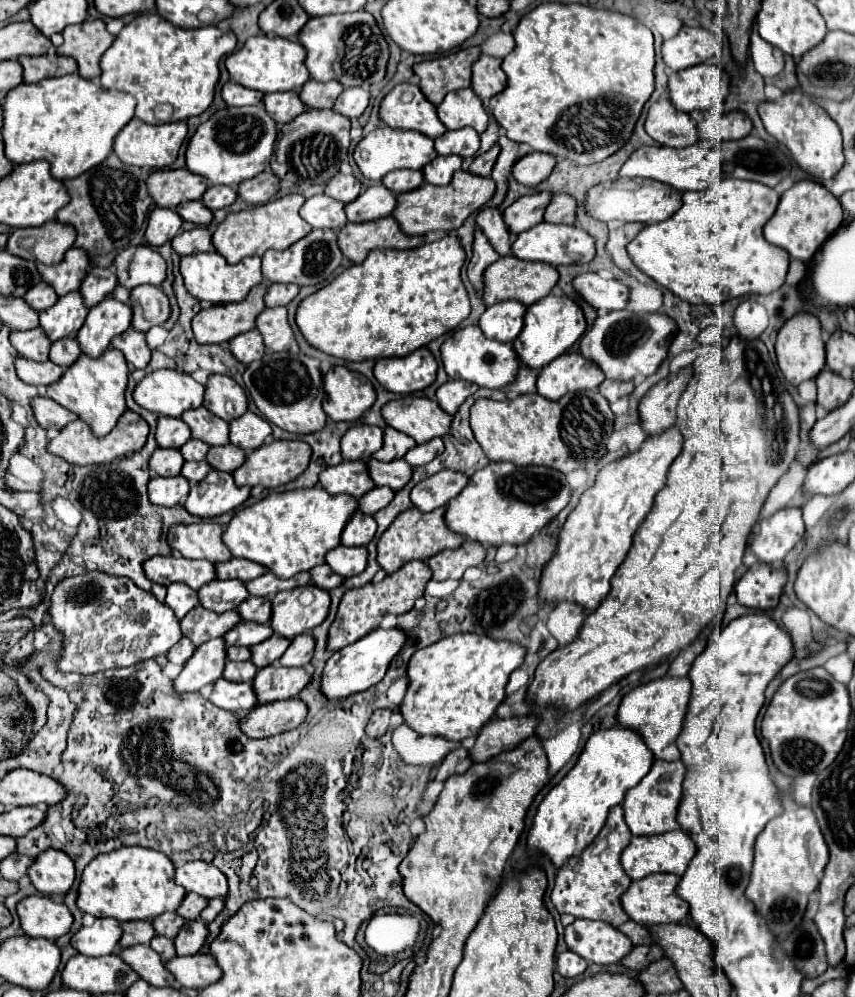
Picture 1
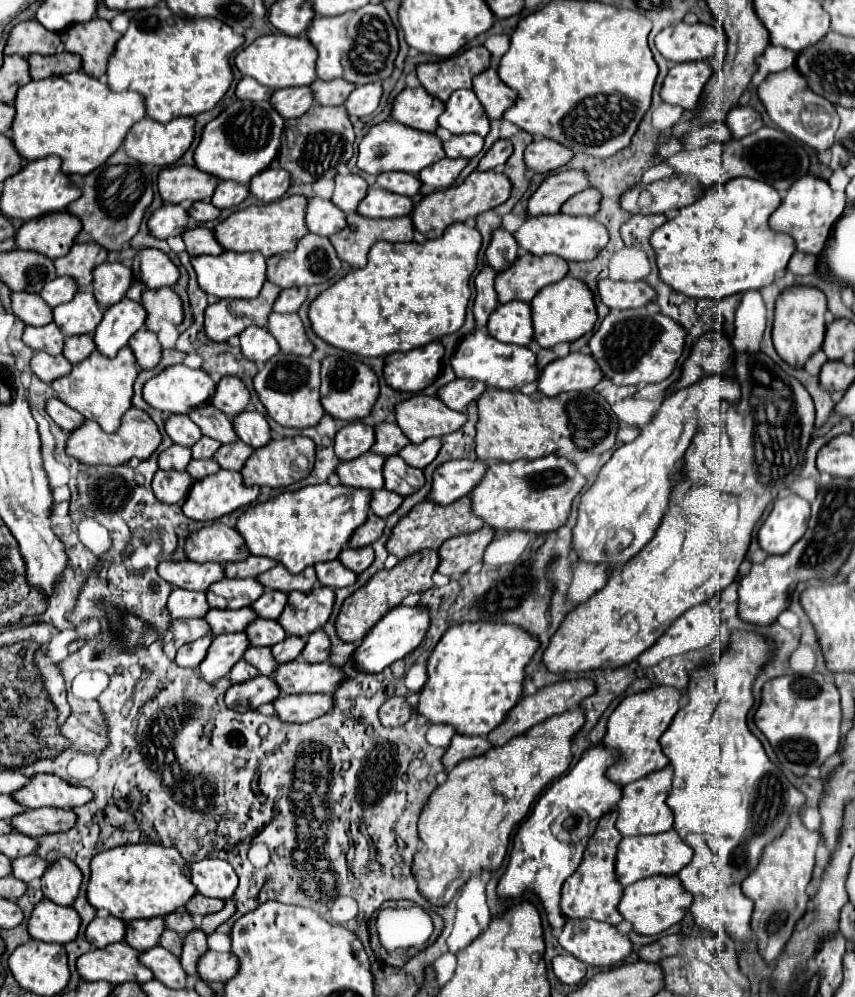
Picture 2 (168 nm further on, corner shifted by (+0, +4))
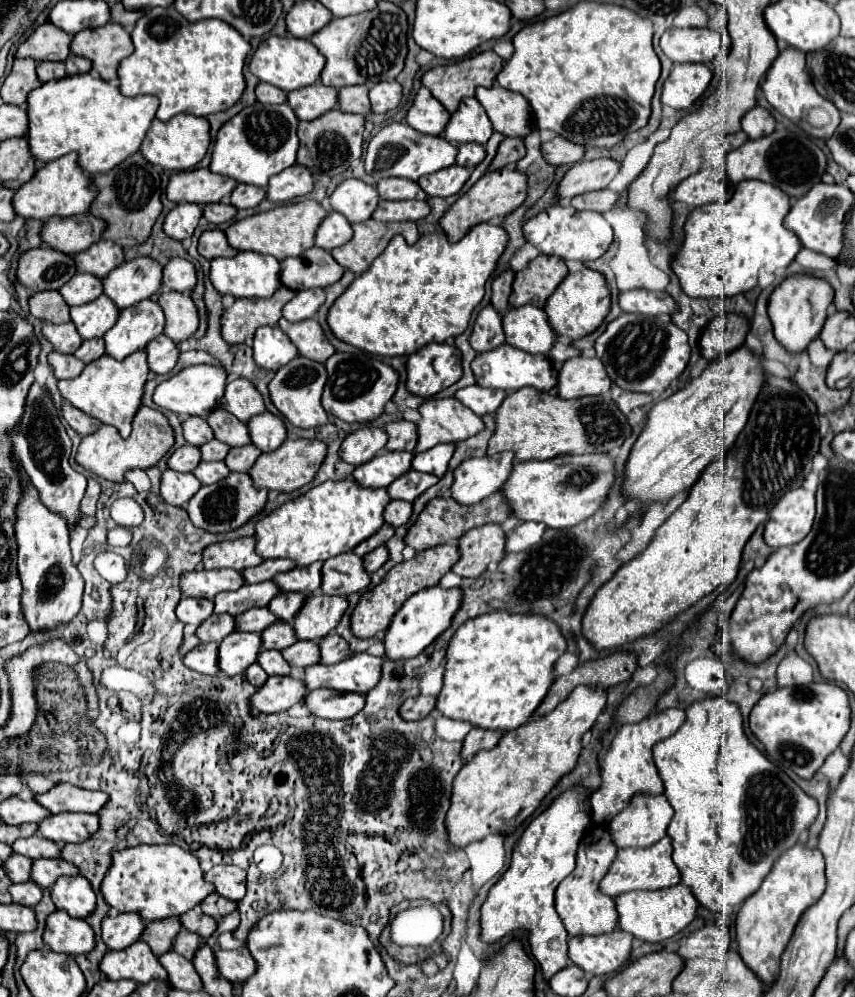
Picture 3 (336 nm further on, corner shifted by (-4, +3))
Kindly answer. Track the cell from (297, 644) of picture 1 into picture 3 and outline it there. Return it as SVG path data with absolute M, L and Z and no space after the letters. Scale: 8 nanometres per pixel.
M330 632L318 642L320 646L320 664L336 664L348 656L348 642L336 632Z

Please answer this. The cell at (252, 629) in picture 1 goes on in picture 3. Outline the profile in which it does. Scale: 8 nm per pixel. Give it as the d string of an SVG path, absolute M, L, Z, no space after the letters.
M274 622L260 636L262 636L262 648L272 648L272 650L284 650L286 646L292 646L292 642L296 642L292 624L286 622Z

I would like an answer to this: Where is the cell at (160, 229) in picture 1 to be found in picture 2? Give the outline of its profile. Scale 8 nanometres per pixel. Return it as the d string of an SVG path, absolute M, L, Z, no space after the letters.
M164 203L156 209L148 221L150 233L158 239L168 239L170 235L182 235L186 231L188 211L182 205Z

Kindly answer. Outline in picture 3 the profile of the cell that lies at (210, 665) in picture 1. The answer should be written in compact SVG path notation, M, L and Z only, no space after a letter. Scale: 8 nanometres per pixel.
M232 632L228 634L218 652L218 668L226 676L244 674L250 664L256 662L256 656L262 648L258 632Z

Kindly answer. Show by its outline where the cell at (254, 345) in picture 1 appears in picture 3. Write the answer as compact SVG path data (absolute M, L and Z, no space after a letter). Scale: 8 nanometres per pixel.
M262 326L254 334L254 362L266 370L278 370L294 356L298 356L296 346L278 326Z

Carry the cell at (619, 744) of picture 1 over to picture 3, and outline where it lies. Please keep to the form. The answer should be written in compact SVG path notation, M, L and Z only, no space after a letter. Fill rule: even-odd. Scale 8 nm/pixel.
M582 782L568 788L526 826L522 838L514 846L510 868L490 888L482 906L482 940L498 942L506 934L526 930L530 952L542 966L544 978L554 976L568 964L568 934L556 912L554 894L557 886L554 885L559 885L574 872L578 842L590 824L590 806L586 804L592 794L586 790L588 786ZM532 884L536 886L532 888Z

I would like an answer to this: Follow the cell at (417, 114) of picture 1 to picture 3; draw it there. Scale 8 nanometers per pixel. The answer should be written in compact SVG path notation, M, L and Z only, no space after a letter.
M422 86L406 114L406 122L422 134L438 136L446 128L448 120L450 120L450 112L430 94L428 88Z

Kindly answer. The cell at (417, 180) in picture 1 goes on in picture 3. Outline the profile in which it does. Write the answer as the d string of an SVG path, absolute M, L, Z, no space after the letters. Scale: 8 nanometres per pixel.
M384 178L376 184L380 198L384 200L426 200L426 192L414 180Z

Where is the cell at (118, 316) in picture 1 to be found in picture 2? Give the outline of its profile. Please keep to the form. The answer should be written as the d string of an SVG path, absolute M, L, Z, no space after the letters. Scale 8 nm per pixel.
M124 297L120 303L104 311L102 323L94 331L96 349L106 357L114 357L122 347L128 345L128 339L144 327L144 323L146 309L140 303Z

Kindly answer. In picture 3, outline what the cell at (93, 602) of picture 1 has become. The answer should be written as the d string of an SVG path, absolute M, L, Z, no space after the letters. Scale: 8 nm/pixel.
M212 614L208 620L204 620L198 626L196 636L200 638L200 642L220 644L232 630L234 630L234 616L230 616L230 614Z

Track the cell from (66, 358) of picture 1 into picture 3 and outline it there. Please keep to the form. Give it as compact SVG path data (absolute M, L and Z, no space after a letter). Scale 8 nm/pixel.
M92 338L92 340L84 340L82 346L74 352L74 356L78 360L82 360L84 364L100 358L104 354L104 340L102 338Z

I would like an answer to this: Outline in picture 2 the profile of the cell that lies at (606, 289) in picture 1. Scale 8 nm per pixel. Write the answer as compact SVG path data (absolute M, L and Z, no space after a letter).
M602 279L598 283L600 297L610 309L636 309L646 307L656 299L656 291L644 281L610 281Z

